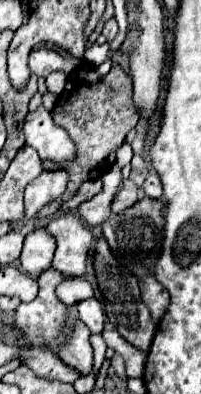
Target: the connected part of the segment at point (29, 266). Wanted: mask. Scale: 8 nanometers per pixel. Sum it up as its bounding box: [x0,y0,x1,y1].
[19,229,55,275]

